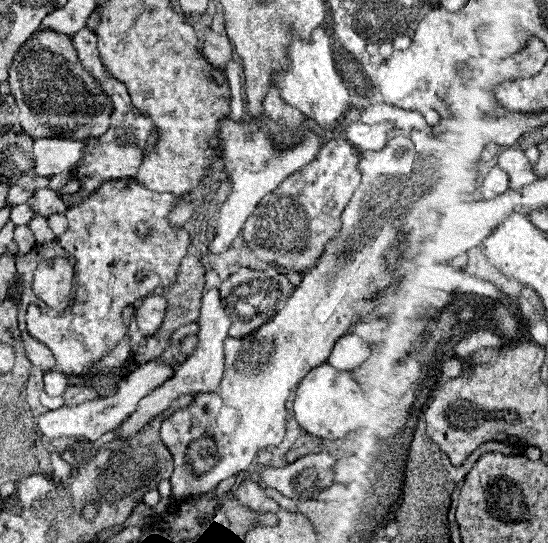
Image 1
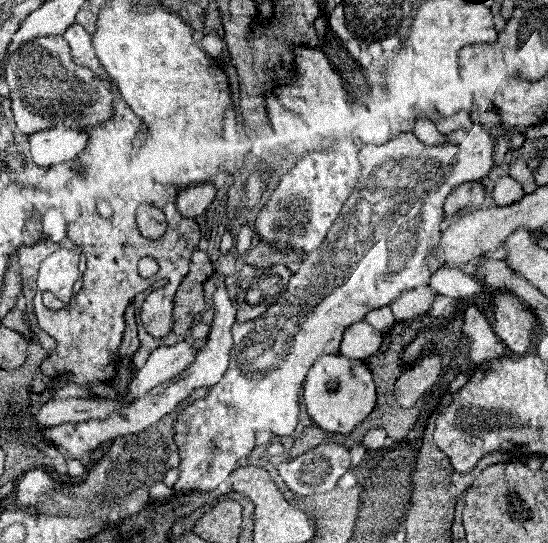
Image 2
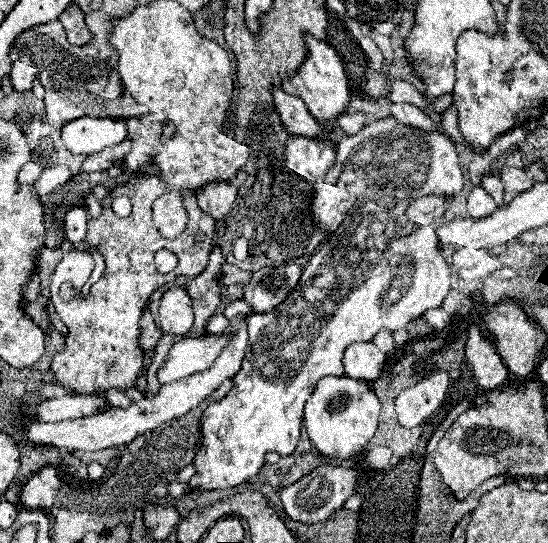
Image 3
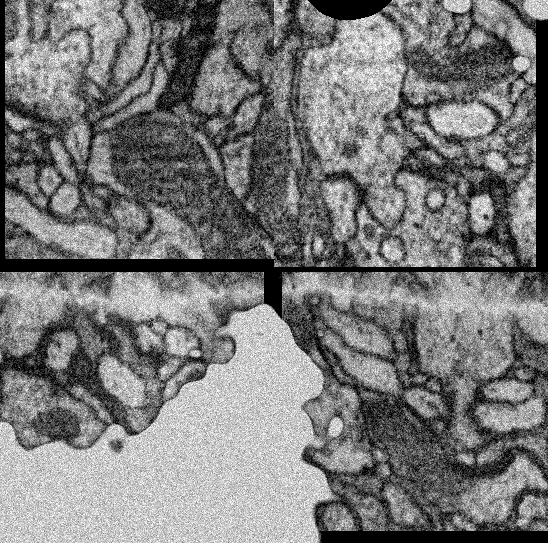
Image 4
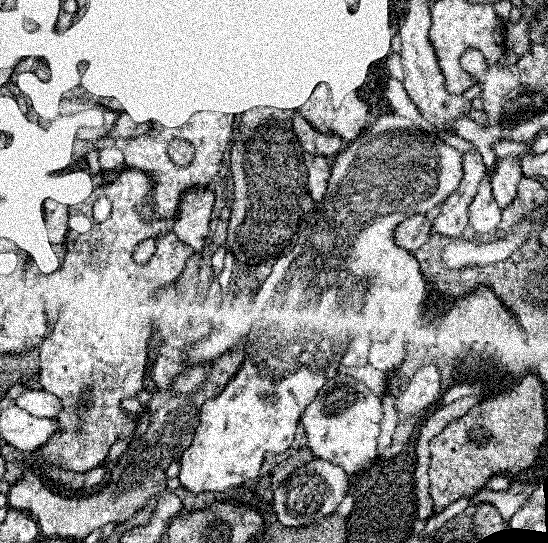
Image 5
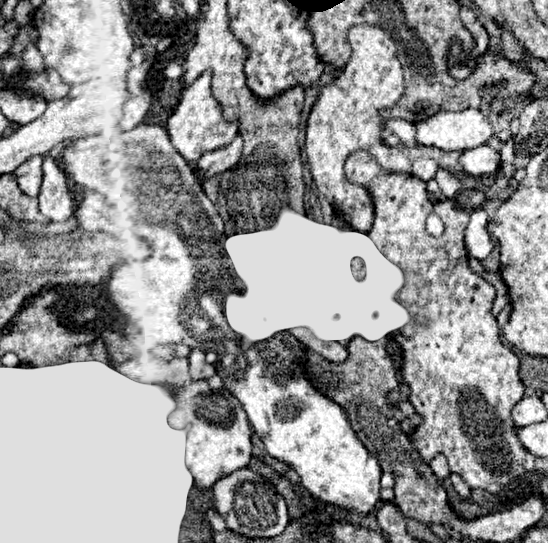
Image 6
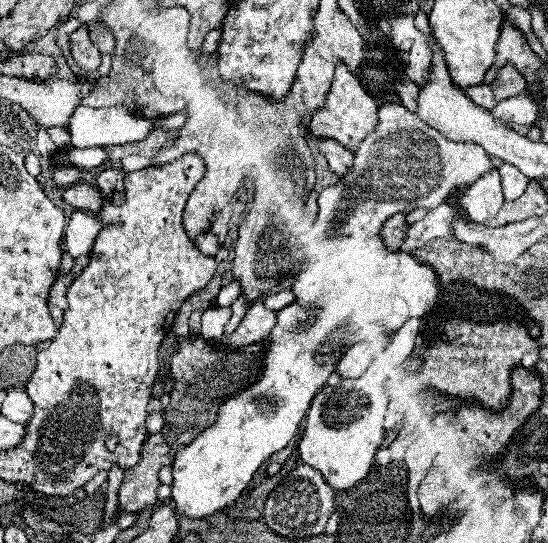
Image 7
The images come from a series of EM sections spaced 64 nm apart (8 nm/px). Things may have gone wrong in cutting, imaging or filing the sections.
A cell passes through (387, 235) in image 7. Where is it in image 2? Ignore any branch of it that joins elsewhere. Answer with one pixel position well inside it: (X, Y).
(472, 194)

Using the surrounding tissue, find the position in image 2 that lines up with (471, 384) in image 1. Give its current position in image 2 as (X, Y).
(478, 390)

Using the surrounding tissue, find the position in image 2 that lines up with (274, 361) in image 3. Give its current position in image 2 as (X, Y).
(258, 366)

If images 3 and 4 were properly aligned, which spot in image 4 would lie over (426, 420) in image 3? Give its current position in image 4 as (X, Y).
(117, 404)

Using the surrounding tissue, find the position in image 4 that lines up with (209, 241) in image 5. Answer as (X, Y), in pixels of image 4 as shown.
(325, 238)

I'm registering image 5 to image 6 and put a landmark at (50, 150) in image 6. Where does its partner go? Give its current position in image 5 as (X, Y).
(487, 160)

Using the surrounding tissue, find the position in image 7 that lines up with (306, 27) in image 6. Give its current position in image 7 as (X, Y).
(237, 8)

